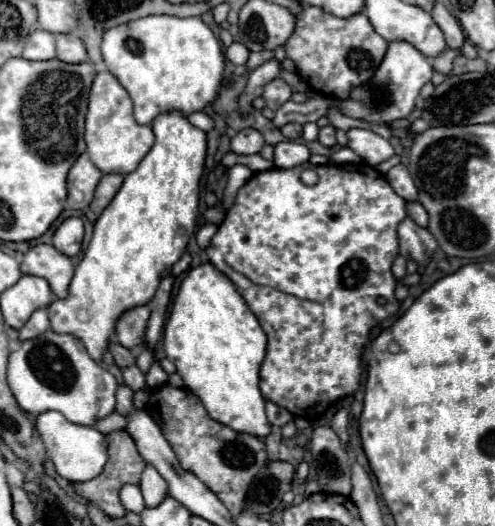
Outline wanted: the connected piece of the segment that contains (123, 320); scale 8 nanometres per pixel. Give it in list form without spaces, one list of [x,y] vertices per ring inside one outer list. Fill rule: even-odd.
[[[146,305],[134,307],[118,319],[116,325],[116,339],[126,349],[140,349],[146,341],[146,327],[148,327],[150,309]]]

